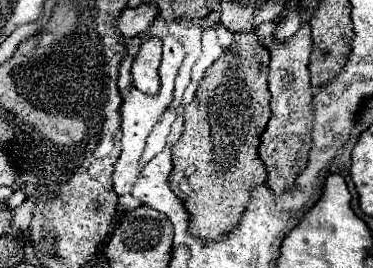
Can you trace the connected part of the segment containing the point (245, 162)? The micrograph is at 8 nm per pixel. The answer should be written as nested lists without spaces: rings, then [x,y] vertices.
[[[252,29],[252,33],[234,33],[232,45],[230,45],[228,49],[224,49],[224,53],[214,61],[212,67],[206,69],[204,79],[202,79],[200,85],[198,85],[198,91],[196,91],[194,101],[184,109],[184,133],[182,133],[180,141],[172,147],[174,171],[172,171],[172,177],[170,177],[170,185],[172,185],[174,193],[184,201],[184,205],[186,205],[186,209],[188,209],[188,213],[190,213],[192,233],[196,233],[198,237],[202,237],[204,241],[212,241],[212,239],[216,239],[218,235],[228,233],[228,231],[232,231],[232,229],[236,227],[236,223],[240,221],[240,215],[242,215],[242,211],[244,211],[244,205],[246,205],[248,199],[250,199],[250,189],[252,189],[254,185],[264,183],[264,181],[266,181],[266,175],[268,175],[266,165],[264,165],[264,161],[260,159],[258,147],[260,147],[260,137],[262,137],[262,133],[264,133],[264,129],[266,129],[266,125],[268,125],[268,121],[270,121],[270,105],[268,105],[268,103],[270,103],[270,101],[268,101],[268,57],[270,57],[270,51],[268,51],[268,49],[260,49],[260,41],[264,41],[264,39],[256,33],[256,29]]]

